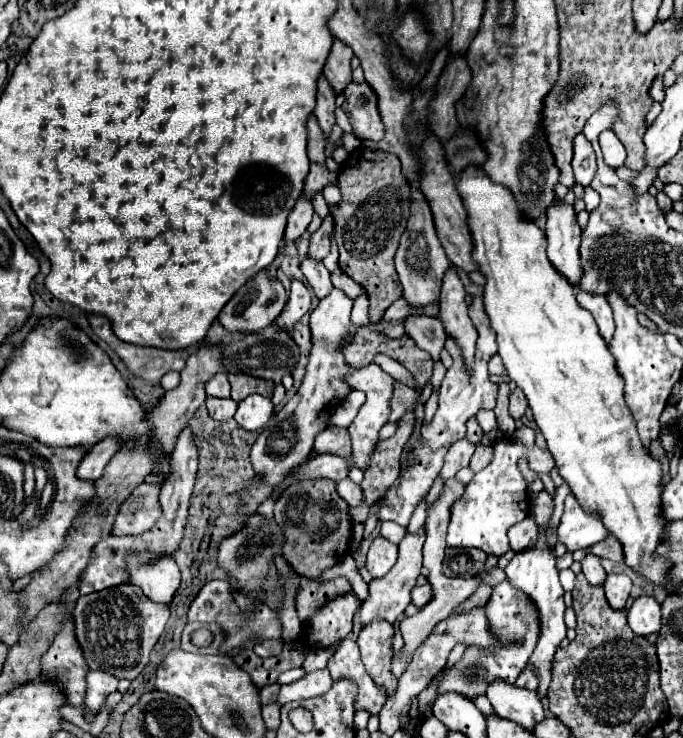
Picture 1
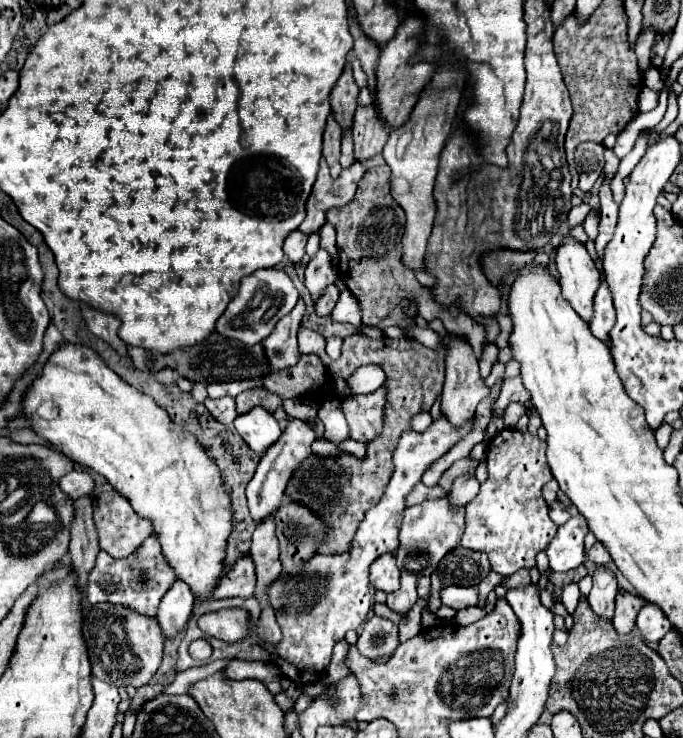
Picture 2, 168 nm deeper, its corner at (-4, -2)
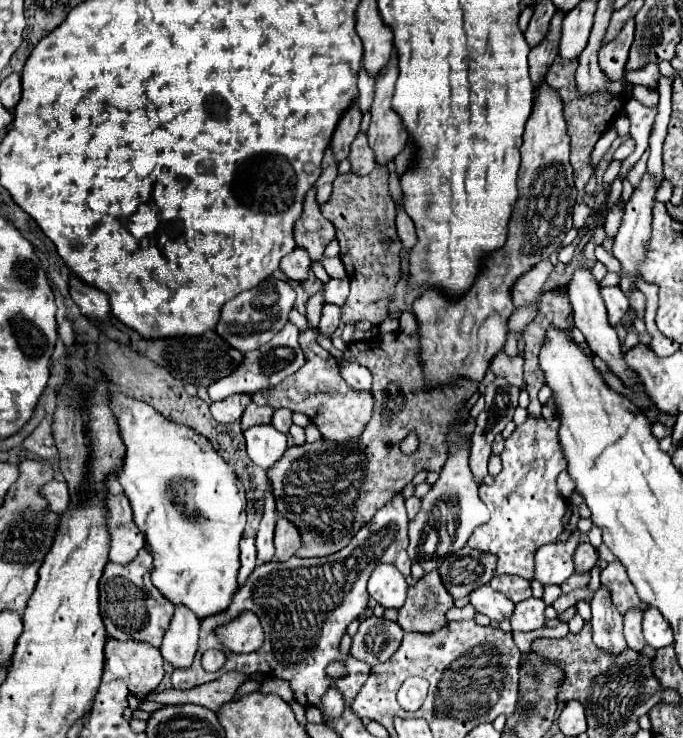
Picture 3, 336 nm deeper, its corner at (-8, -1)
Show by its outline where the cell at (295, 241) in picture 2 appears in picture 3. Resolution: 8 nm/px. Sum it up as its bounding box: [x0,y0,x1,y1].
[280,247,310,281]

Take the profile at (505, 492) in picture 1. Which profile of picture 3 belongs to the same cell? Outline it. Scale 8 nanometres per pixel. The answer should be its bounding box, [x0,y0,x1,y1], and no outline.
[468,415,568,579]

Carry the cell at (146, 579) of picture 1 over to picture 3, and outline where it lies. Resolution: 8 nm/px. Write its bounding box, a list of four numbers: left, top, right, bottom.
[162,611,200,669]

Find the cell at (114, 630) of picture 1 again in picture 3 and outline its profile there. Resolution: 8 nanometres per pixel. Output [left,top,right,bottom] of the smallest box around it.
[102,641,164,697]

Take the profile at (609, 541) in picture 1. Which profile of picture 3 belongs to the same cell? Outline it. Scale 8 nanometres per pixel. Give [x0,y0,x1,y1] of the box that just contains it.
[572,543,598,573]

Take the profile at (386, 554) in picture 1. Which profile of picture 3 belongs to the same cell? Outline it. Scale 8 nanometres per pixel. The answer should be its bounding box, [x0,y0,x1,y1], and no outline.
[368,565,406,609]

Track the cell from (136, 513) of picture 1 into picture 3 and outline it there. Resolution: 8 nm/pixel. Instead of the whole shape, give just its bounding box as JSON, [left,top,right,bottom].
[106,495,146,565]

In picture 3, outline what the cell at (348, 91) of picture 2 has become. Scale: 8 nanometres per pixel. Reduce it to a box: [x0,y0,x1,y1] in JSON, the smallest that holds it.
[332,105,362,163]

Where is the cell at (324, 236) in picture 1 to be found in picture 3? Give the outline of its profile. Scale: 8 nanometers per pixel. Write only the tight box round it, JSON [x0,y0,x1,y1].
[252,293,374,441]

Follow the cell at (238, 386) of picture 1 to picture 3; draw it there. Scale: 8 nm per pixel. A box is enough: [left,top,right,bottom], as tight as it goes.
[242,403,272,431]

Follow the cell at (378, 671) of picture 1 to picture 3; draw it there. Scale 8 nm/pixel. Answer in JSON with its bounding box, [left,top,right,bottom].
[350,617,404,667]

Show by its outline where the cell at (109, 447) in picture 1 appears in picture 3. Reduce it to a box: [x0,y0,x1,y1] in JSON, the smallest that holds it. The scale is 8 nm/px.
[40,481,70,513]

